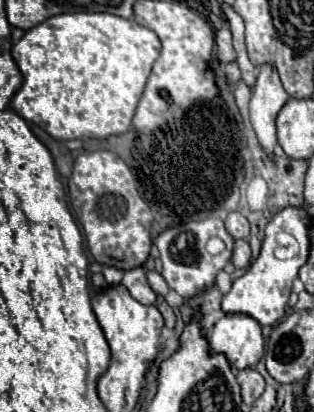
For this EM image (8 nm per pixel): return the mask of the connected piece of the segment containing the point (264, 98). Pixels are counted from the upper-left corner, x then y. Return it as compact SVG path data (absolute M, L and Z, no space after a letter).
M269 63L259 65L259 77L249 101L249 117L257 133L257 139L267 153L275 151L275 145L277 145L275 117L281 111L281 107L287 103L287 99L289 95L281 85L281 79L275 67L271 67Z

